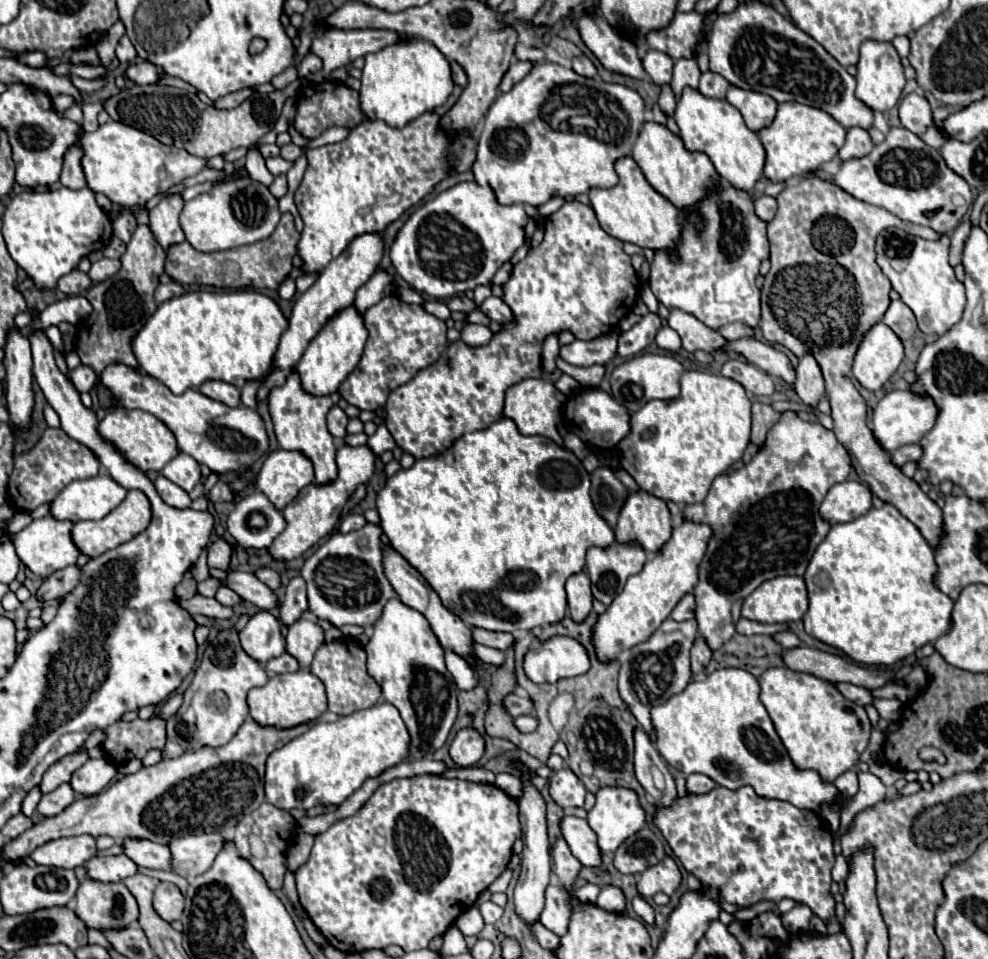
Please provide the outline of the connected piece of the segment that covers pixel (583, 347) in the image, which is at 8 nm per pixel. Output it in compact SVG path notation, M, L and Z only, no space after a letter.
M609 332L595 340L573 340L571 344L559 346L559 356L575 366L593 366L607 364L615 356L617 334Z

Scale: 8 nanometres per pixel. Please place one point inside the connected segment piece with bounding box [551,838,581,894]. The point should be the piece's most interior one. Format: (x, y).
(566, 867)

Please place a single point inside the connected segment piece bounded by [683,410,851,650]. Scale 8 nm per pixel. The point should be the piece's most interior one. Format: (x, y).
(765, 518)

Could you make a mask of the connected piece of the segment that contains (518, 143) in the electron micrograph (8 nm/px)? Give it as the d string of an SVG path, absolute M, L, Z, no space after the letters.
M551 62L535 64L533 70L527 74L527 78L517 82L505 96L497 96L495 102L491 104L491 108L485 116L485 122L483 122L483 130L481 130L481 136L479 136L479 142L477 142L477 156L475 156L475 162L473 162L473 168L471 168L473 176L475 176L475 182L477 184L489 184L491 190L495 192L495 198L497 198L499 204L531 204L531 206L541 206L547 200L551 200L553 196L565 198L565 196L577 196L577 194L583 194L583 192L587 194L591 188L613 188L615 182L619 180L615 170L613 170L613 162L619 156L631 154L631 146L635 144L635 138L639 136L639 126L643 126L643 122L645 122L643 112L645 112L643 98L627 86L607 84L601 78L585 78L585 76L575 74L575 70L571 70L571 68L563 68L563 66L551 64Z

